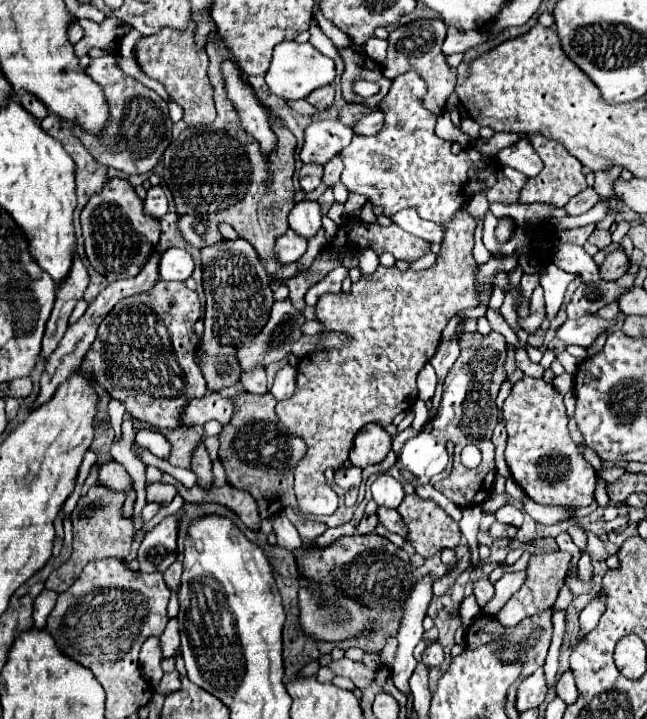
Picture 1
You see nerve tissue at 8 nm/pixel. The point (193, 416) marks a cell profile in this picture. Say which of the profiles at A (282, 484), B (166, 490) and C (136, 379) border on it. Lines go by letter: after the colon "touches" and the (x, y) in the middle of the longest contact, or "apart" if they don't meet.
A: touches (232, 412)
B: apart
C: touches (185, 404)

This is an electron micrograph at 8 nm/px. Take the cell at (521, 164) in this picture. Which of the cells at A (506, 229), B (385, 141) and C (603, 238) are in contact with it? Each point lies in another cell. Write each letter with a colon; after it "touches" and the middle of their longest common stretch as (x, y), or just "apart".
A: apart
B: touches (511, 167)
C: apart

